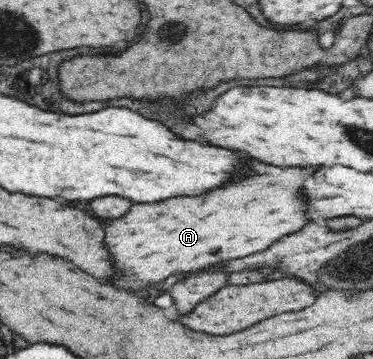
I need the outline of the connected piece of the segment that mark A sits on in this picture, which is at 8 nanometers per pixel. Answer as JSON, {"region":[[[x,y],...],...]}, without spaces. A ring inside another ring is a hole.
{"region":[[[258,163],[258,177],[234,183],[220,193],[174,201],[162,205],[132,205],[130,213],[110,221],[104,229],[104,247],[112,261],[110,285],[130,291],[148,291],[168,277],[190,273],[226,259],[240,259],[266,251],[280,237],[302,229],[304,213],[296,187],[306,171],[296,167],[264,167]]]}

